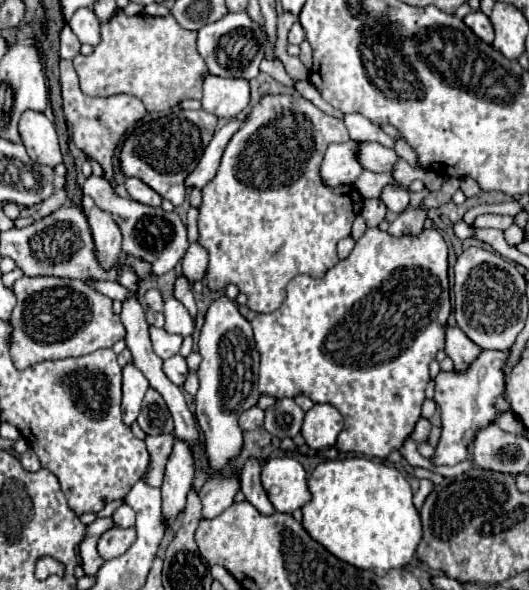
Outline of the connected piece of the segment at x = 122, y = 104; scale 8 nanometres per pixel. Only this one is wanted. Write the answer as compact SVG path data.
M61 60L59 70L61 70L59 82L61 82L61 92L63 92L63 114L65 114L65 122L71 130L71 138L79 150L83 150L87 156L95 158L101 164L103 176L115 188L115 180L113 180L115 160L119 160L121 146L123 146L125 138L133 132L135 124L147 116L147 108L139 98L135 98L131 94L115 94L115 96L107 96L107 98L85 96L79 88L77 72L75 72L71 60Z

